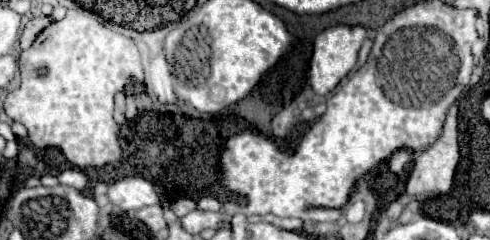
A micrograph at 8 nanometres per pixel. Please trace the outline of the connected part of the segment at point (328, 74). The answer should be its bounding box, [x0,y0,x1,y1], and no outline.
[309,25,365,95]

